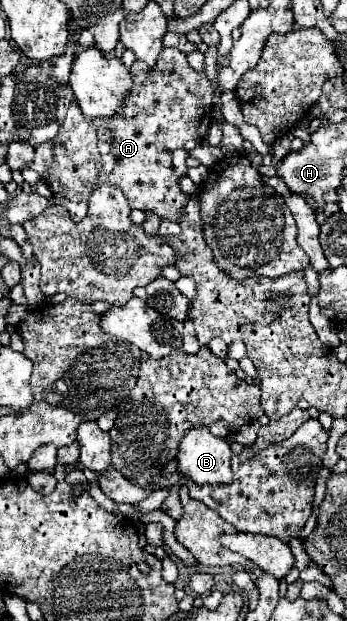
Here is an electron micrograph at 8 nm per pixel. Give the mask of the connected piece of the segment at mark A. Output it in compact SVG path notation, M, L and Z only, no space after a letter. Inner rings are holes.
M165 48L159 58L165 58L165 68L147 68L145 62L131 66L133 88L119 114L107 120L85 120L79 106L71 104L57 136L35 146L31 168L51 188L55 204L69 210L73 222L85 218L87 198L101 184L119 186L132 209L153 210L161 218L179 222L187 196L179 190L171 154L177 148L191 150L205 142L217 92L205 70L191 70L181 50Z

